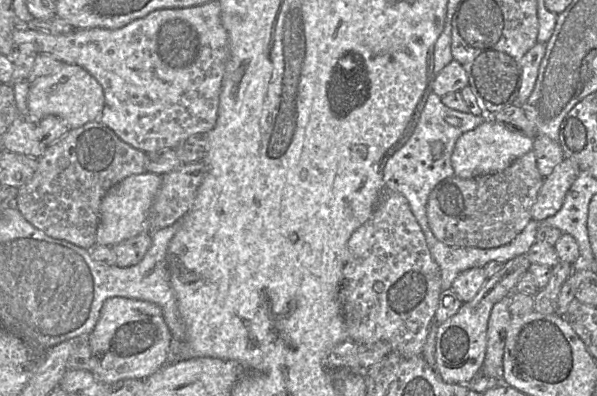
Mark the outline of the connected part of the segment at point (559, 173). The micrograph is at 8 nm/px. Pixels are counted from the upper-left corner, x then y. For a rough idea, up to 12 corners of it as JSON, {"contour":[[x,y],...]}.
{"contour":[[569,159],[544,178],[533,220],[555,215],[581,169]]}

